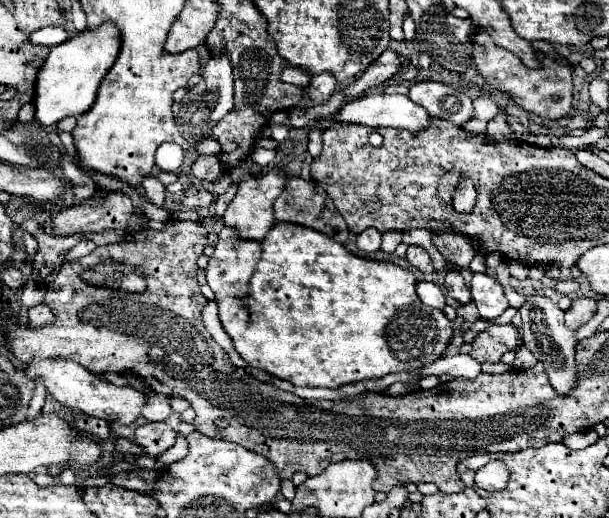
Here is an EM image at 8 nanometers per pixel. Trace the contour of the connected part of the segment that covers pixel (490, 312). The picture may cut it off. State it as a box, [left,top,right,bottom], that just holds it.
[470,273,508,321]

